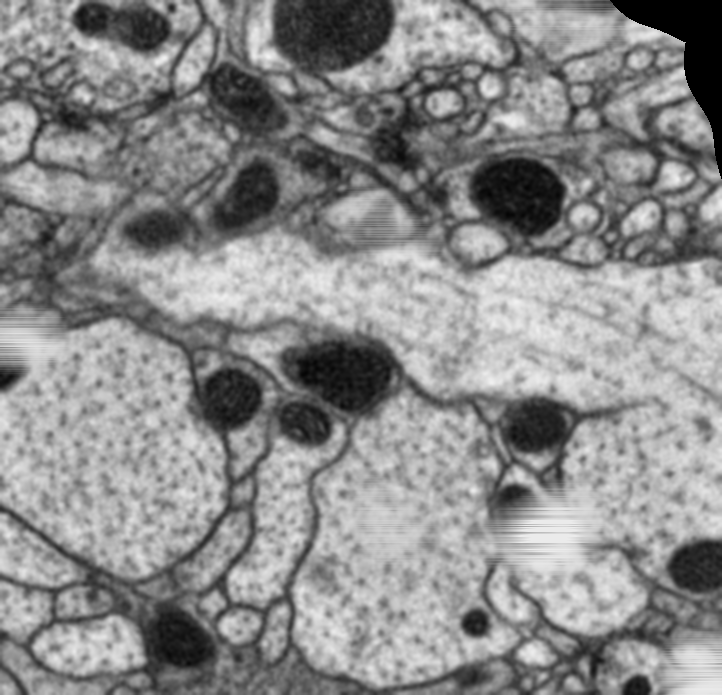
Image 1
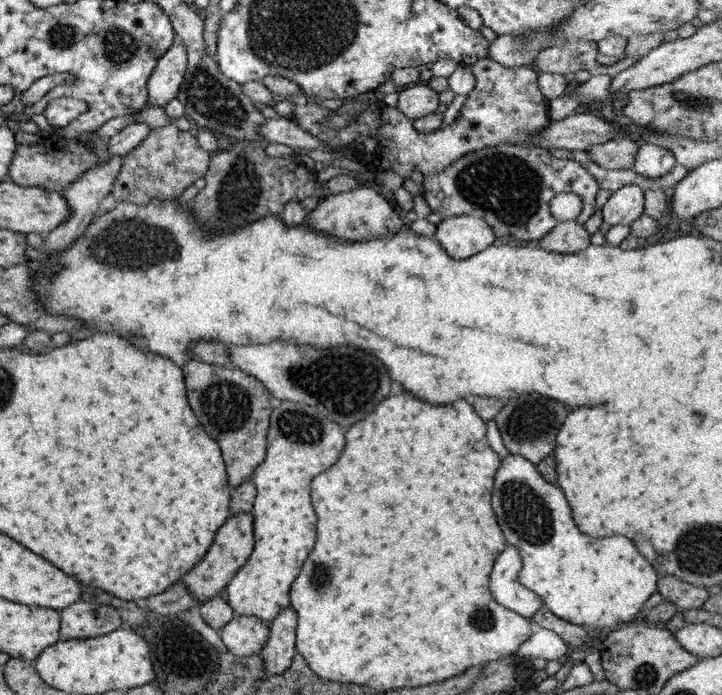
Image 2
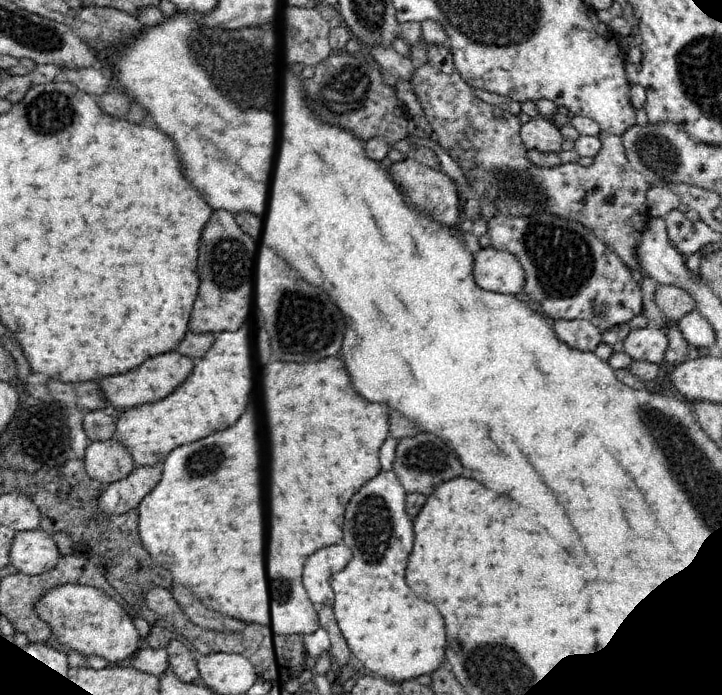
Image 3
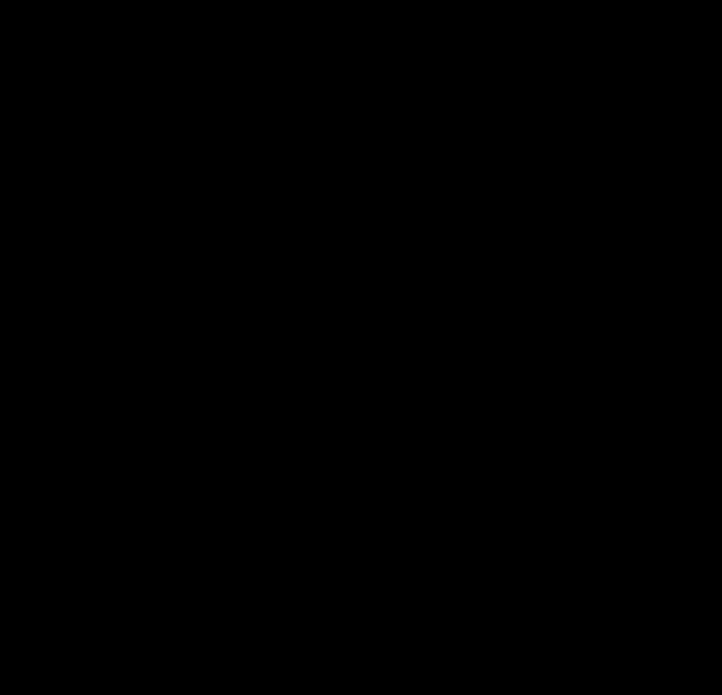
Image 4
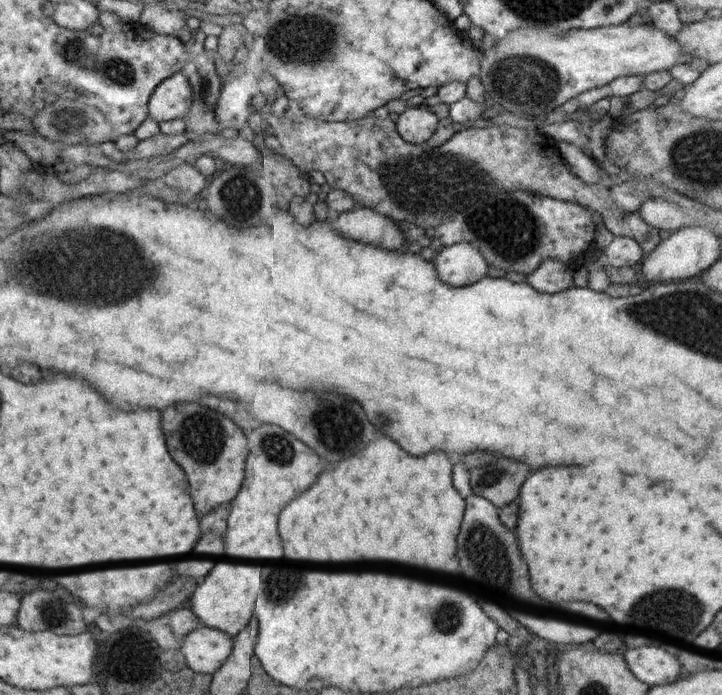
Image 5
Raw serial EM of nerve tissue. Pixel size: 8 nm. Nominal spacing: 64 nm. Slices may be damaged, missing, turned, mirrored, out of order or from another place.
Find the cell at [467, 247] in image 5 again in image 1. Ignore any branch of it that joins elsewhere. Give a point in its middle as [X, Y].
[476, 244]

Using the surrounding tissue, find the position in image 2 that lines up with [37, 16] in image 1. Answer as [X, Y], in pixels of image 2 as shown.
[7, 39]

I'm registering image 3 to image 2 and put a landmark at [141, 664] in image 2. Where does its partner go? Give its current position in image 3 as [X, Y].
[0, 420]

